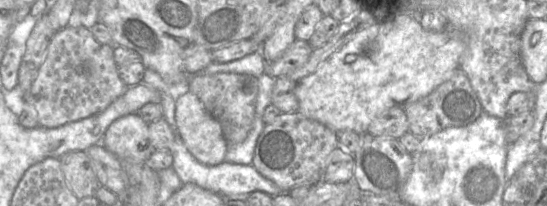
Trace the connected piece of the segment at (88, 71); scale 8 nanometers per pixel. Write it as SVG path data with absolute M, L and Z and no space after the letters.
M69 24L53 36L26 102L37 111L38 126L56 128L103 111L128 87L119 77L114 47L97 41L90 29Z

